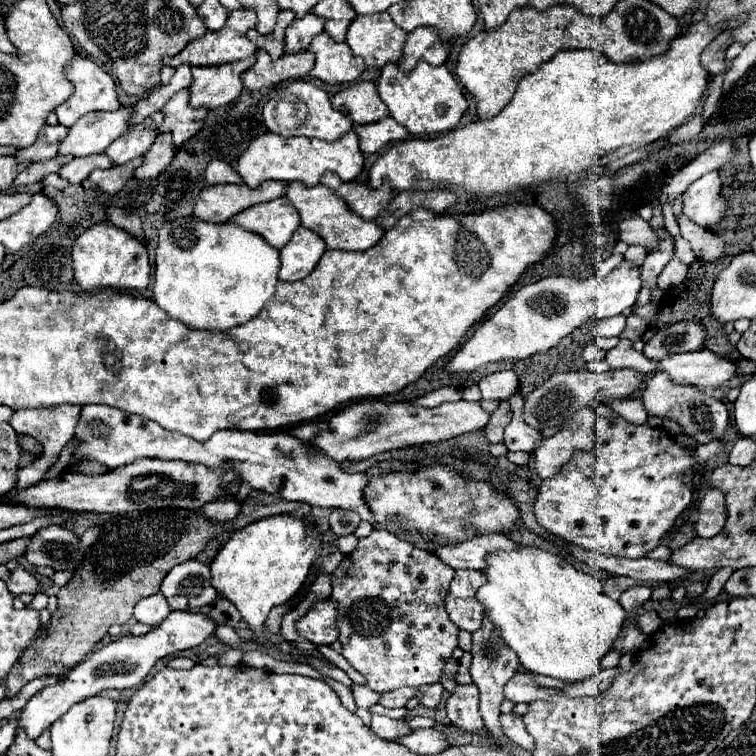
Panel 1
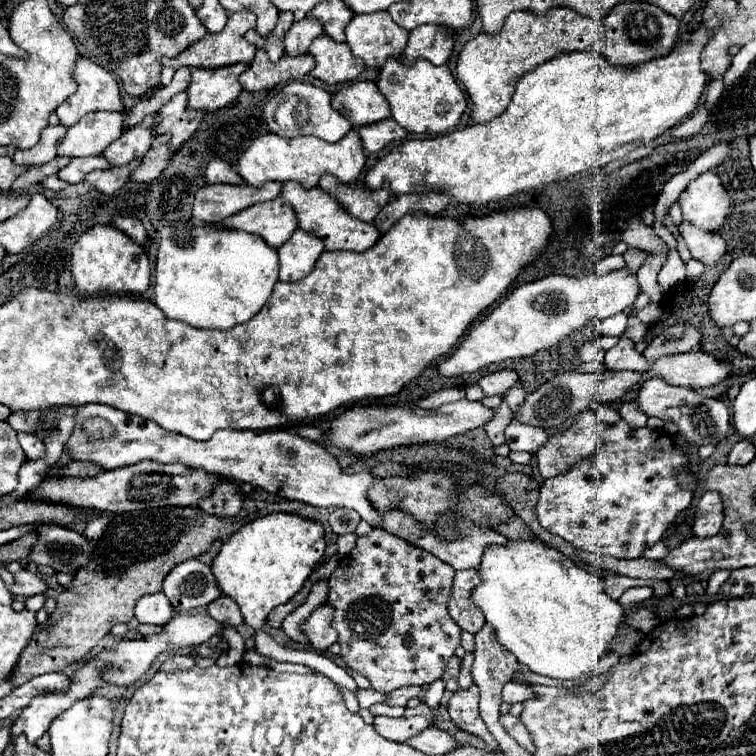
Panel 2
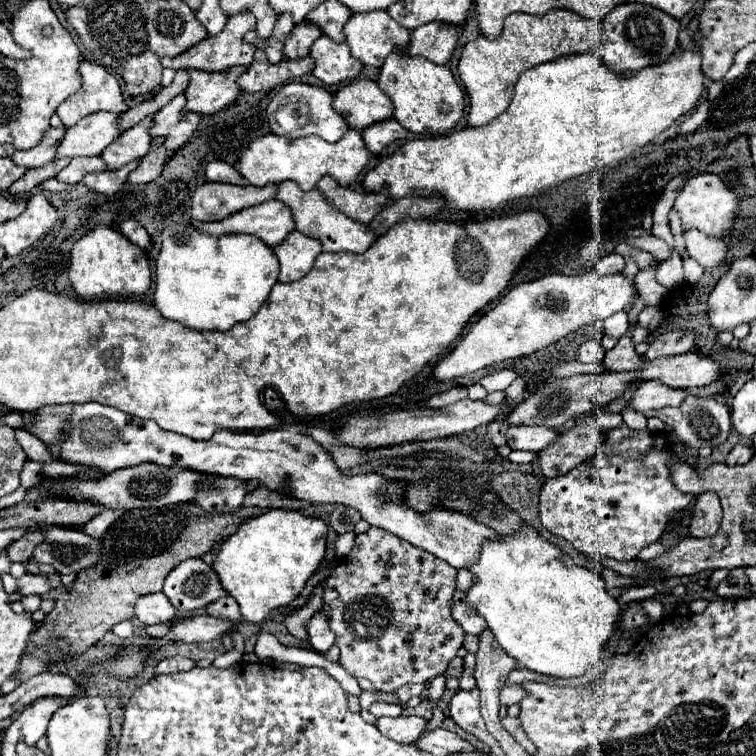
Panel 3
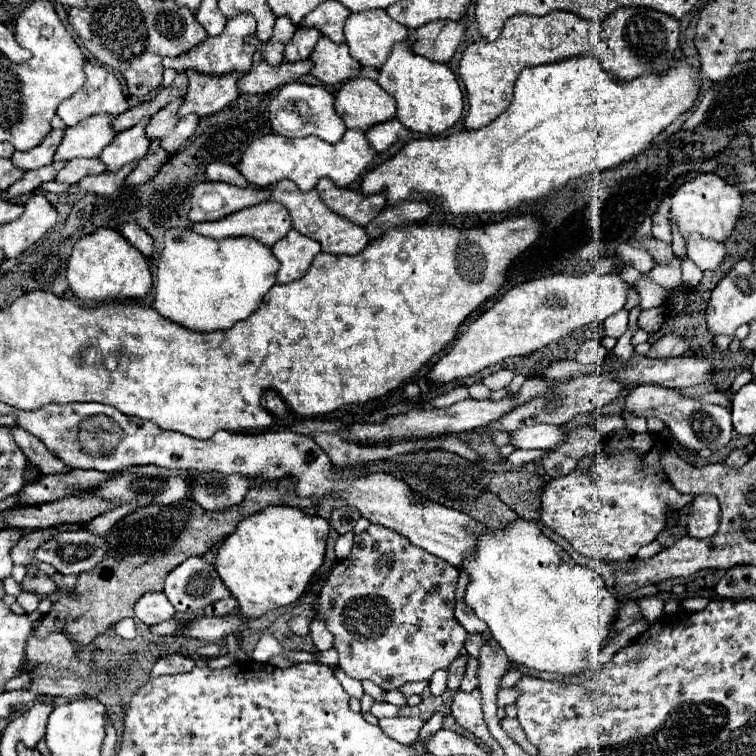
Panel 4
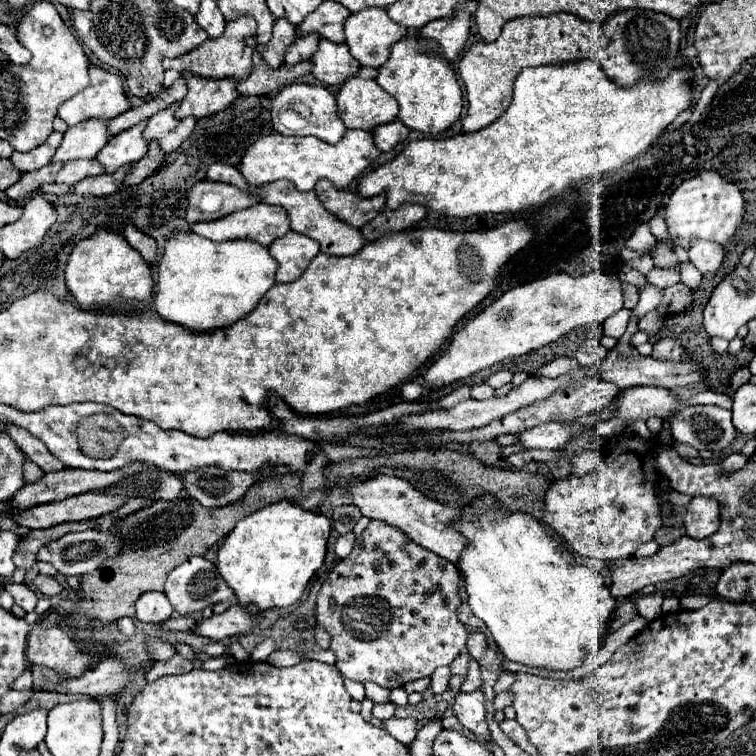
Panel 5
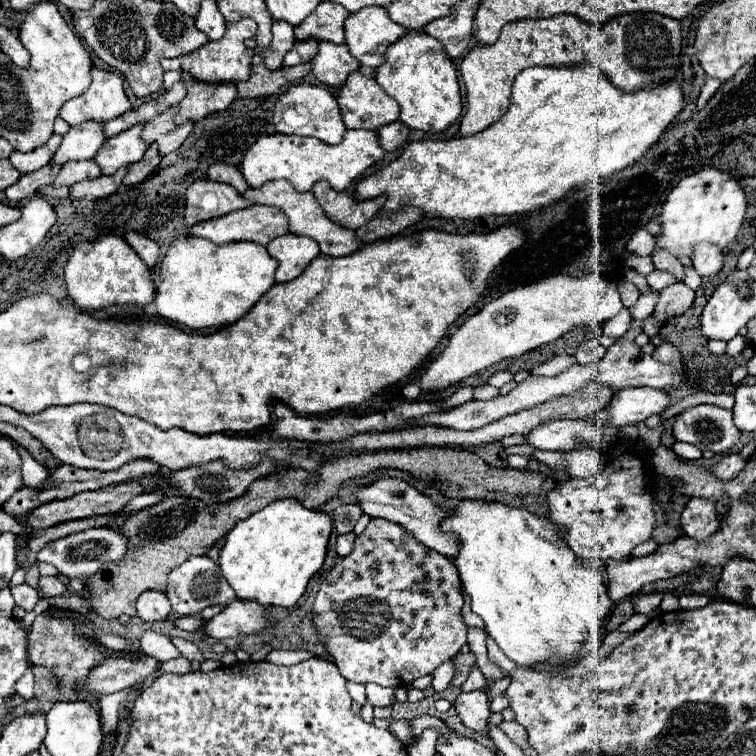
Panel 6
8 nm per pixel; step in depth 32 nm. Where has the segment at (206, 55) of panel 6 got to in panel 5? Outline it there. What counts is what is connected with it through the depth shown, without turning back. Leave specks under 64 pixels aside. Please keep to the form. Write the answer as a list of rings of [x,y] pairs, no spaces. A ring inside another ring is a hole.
[[[240,16],[226,24],[226,30],[222,36],[208,38],[204,44],[200,44],[198,48],[182,54],[178,58],[164,58],[162,64],[164,64],[164,68],[174,68],[180,74],[192,72],[192,74],[204,76],[204,78],[230,78],[230,76],[244,78],[252,70],[252,54],[254,54],[254,48],[248,46],[244,42],[244,38],[254,36],[254,34],[256,34],[256,20],[252,16]]]

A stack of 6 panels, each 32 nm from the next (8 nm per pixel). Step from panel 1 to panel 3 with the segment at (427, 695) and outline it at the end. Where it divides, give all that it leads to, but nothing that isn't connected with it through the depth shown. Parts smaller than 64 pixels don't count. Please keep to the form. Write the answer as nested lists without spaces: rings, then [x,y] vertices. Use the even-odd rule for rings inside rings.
[[[436,676],[436,680],[432,680],[430,684],[428,684],[428,702],[432,704],[432,706],[436,706],[436,702],[442,698],[442,694],[444,694],[444,676]]]

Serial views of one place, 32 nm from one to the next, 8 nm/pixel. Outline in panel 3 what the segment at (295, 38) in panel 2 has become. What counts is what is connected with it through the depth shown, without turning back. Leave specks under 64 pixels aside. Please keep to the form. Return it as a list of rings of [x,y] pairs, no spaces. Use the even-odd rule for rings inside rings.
[[[300,22],[294,24],[294,30],[290,32],[290,36],[286,38],[286,46],[284,46],[284,56],[286,58],[302,58],[310,54],[310,46],[316,38],[322,36],[322,30],[318,24],[314,22]]]

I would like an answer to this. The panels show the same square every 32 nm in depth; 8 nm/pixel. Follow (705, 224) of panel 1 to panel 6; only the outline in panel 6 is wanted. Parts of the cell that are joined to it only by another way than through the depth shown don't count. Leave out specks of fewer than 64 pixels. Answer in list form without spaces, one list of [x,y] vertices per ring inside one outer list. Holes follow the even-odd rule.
[[[704,168],[692,176],[682,178],[668,194],[668,200],[662,206],[662,214],[658,216],[662,222],[662,234],[656,236],[656,248],[664,248],[674,256],[690,256],[698,242],[710,242],[724,250],[730,242],[734,242],[744,222],[746,208],[746,194],[734,178],[722,170]]]

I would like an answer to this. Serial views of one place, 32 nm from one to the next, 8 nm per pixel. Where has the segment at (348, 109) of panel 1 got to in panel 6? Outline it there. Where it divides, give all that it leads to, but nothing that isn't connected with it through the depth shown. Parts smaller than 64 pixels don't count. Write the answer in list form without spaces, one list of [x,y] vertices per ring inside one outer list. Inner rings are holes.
[[[360,72],[348,76],[338,94],[338,104],[346,128],[378,130],[400,116],[398,104],[388,96],[374,78],[364,78]]]

